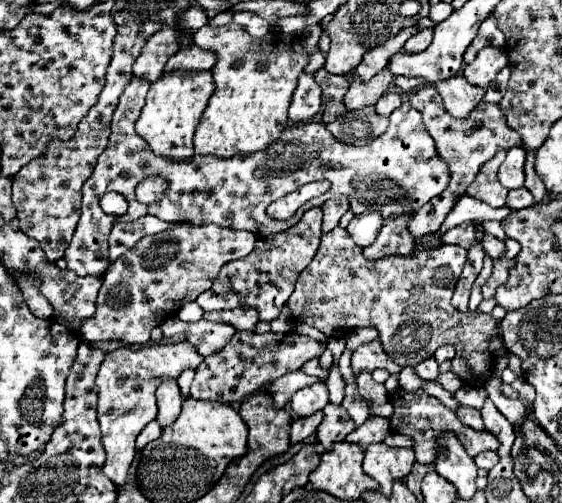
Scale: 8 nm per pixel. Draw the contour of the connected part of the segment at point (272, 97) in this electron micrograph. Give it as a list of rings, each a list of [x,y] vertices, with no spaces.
[[[205,24],[193,34],[193,42],[217,56],[217,62],[211,68],[215,92],[211,94],[203,120],[193,136],[195,154],[215,154],[227,158],[265,150],[287,126],[291,94],[299,74],[309,62],[303,36],[271,30],[261,40],[253,40],[253,36],[237,24],[219,28]]]

